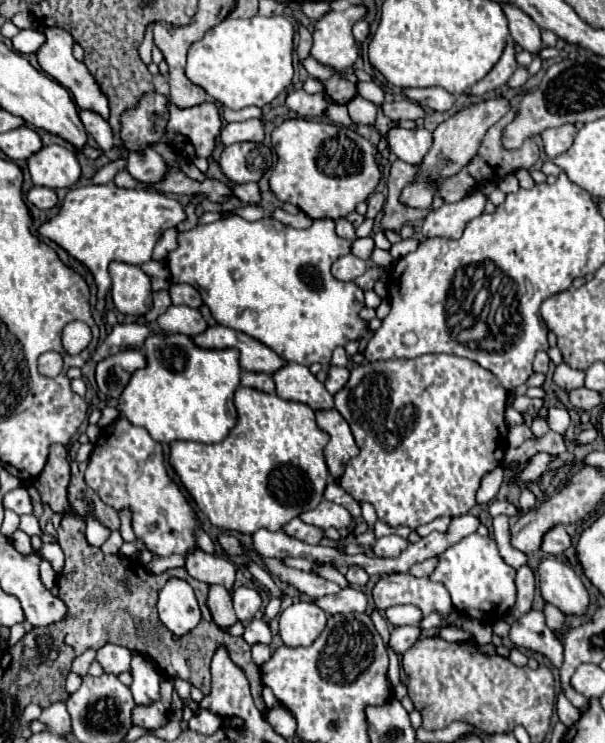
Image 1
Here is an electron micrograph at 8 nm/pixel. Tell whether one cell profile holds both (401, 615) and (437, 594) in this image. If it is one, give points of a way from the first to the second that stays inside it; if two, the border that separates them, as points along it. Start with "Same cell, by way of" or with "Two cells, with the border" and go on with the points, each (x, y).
Two cells, with the border (385, 611), (387, 607), (411, 604), (417, 606), (420, 610), (422, 610), (425, 616)

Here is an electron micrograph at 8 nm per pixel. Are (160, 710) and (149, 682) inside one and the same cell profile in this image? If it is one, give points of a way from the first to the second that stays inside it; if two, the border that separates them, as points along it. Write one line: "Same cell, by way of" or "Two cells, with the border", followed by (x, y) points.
Two cells, with the border (137, 705), (149, 706), (151, 703), (157, 702), (159, 700), (159, 691), (161, 688), (162, 675)

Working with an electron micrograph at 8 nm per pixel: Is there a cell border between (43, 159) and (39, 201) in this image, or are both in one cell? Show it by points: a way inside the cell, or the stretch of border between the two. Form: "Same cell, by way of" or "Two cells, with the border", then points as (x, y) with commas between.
Two cells, with the border (34, 185), (45, 186), (46, 188), (55, 189)

